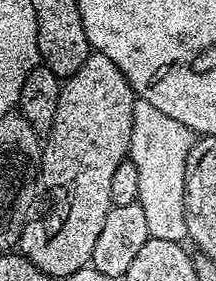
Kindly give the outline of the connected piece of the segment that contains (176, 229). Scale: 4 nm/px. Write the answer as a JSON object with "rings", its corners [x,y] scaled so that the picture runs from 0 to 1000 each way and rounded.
{"rings":[[[657,363],[630,367],[616,391],[616,477],[597,566],[616,577],[616,591],[634,591],[634,648],[644,651],[634,719],[671,747],[671,779],[685,790],[704,854],[847,861],[870,851],[856,804],[856,577],[875,562],[875,534],[903,516],[912,484],[856,448],[838,448],[838,434],[815,434],[778,413],[741,423],[704,399],[704,384]]]}

